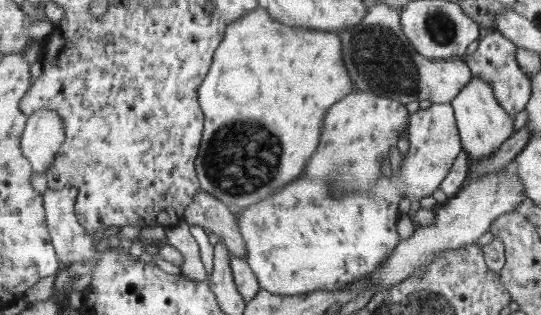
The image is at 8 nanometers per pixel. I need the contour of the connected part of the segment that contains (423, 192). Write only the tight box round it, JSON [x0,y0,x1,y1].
[238,103,463,296]

